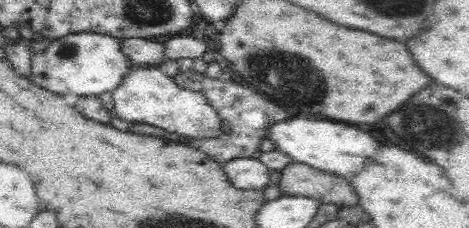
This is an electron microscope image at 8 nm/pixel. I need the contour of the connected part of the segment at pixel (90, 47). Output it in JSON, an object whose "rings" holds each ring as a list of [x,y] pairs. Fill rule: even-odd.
{"rings":[[[90,32],[50,41],[42,52],[31,55],[30,64],[28,79],[35,86],[57,95],[74,93],[80,97],[97,97],[118,88],[122,76],[133,68],[122,56],[118,39]]]}

